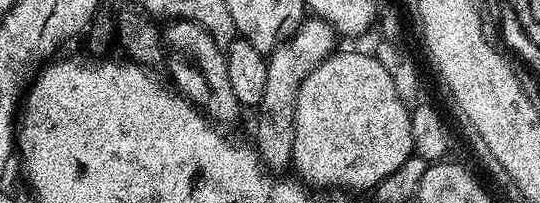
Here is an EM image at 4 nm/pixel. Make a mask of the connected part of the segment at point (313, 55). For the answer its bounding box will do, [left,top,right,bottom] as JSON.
[253,17,336,173]

